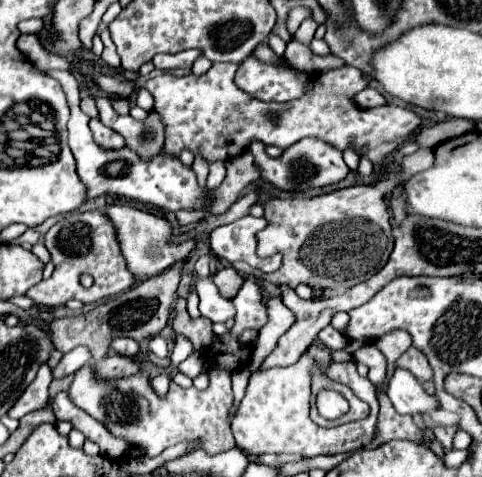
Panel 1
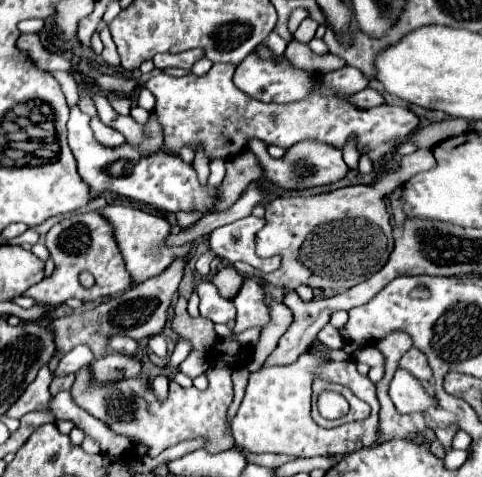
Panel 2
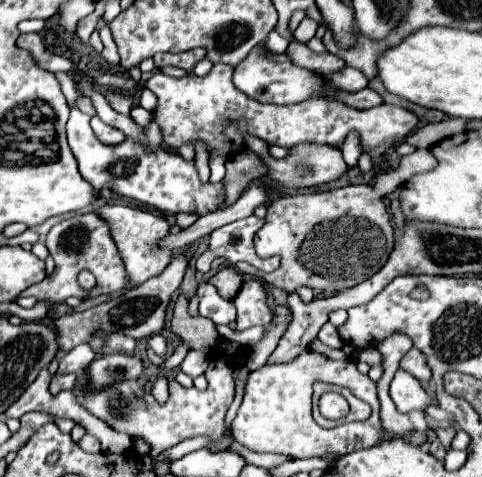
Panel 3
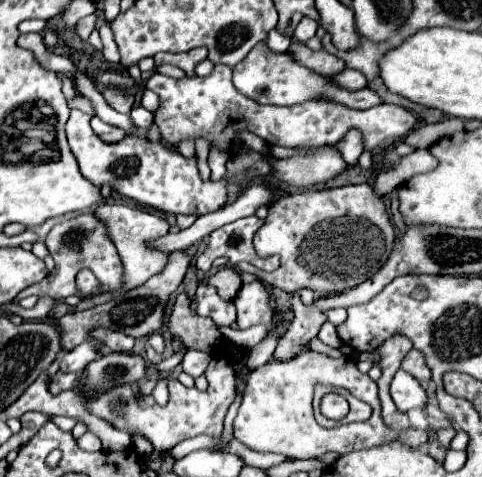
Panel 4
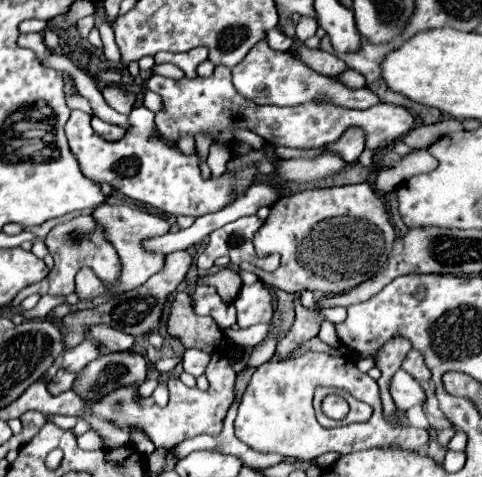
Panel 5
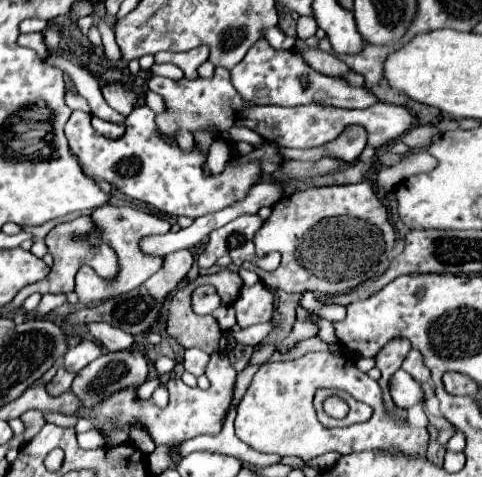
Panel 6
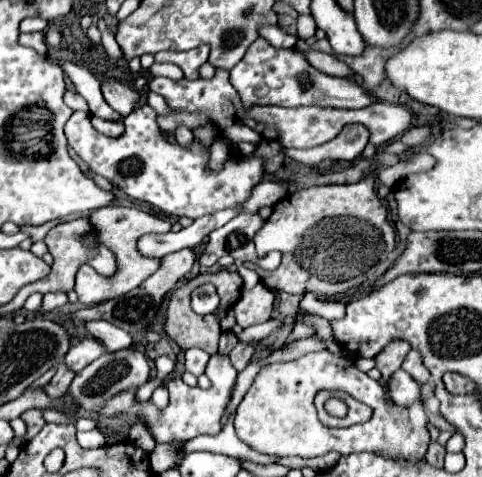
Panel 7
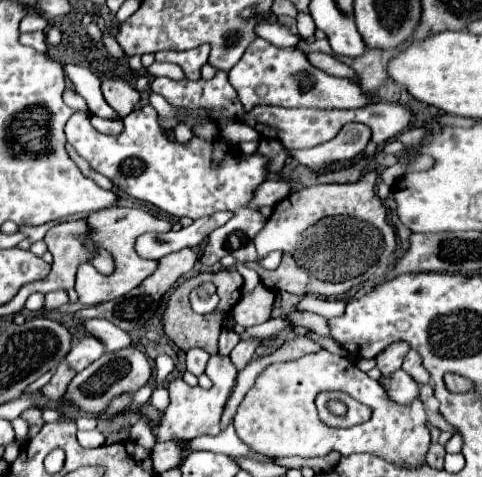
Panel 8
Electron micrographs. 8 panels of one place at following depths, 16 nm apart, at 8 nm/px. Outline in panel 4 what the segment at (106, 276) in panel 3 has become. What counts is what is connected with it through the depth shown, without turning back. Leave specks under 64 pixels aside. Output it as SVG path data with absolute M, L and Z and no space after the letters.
M80 214L70 220L64 220L56 224L48 236L46 236L46 248L50 250L50 256L54 258L56 266L54 270L38 284L32 284L30 288L22 290L16 300L26 296L38 296L38 298L54 298L54 300L66 300L68 296L82 296L76 288L76 274L82 268L88 268L94 272L94 276L100 282L100 292L118 292L124 286L124 266L120 260L120 254L116 252L116 246L112 240L108 240L108 228L104 228L104 222L96 218L96 214Z

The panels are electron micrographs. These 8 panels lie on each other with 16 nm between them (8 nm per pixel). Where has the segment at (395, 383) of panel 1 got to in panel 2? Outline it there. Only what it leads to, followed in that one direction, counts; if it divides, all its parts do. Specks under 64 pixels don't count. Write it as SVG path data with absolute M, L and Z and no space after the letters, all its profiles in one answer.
M402 368L396 370L390 388L388 388L388 396L392 398L396 410L400 414L412 414L412 412L428 412L430 408L436 408L438 402L436 398L428 396L422 388L422 384L410 374L404 372Z

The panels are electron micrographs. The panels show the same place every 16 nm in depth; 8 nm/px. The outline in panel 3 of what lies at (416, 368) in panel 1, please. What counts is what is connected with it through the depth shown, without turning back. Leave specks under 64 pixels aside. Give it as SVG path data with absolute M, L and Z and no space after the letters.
M410 348L404 358L400 360L400 368L410 372L414 378L418 378L420 382L428 382L432 378L432 372L430 372L430 366L426 364L426 356L416 350L416 348Z

